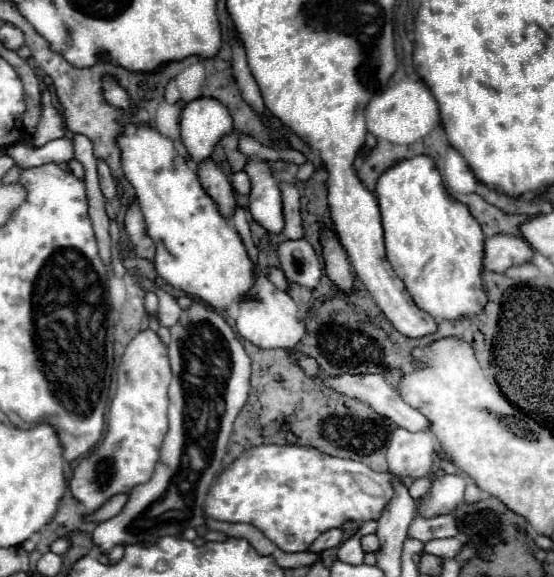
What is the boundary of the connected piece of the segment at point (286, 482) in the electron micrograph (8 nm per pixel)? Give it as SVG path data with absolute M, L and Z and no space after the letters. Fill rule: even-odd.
M261 445L241 453L241 457L235 459L229 469L217 477L217 483L211 487L205 501L205 515L229 523L251 523L261 529L265 537L271 539L279 549L297 553L307 551L321 533L333 527L341 527L347 521L377 519L393 497L391 481L393 475L389 473L377 473L365 463L331 457L313 447Z

